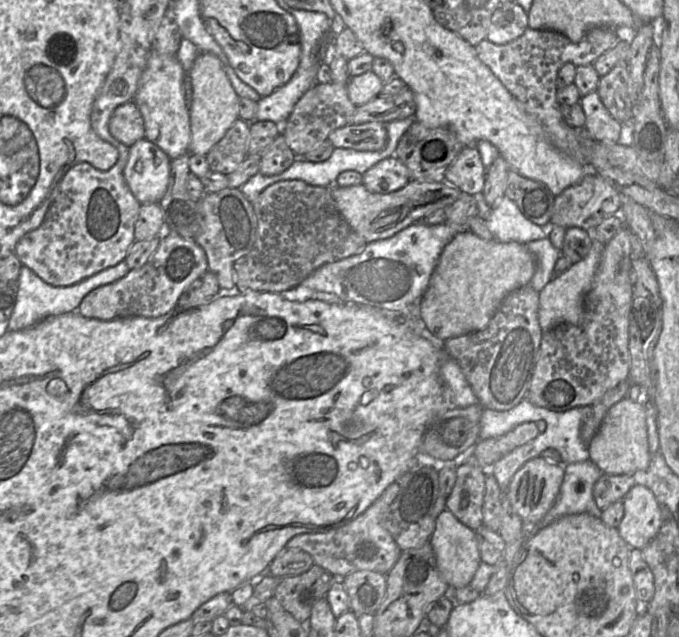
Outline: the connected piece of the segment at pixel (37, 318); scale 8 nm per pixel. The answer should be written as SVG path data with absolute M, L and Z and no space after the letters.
M126 262L106 268L71 286L52 286L38 277L30 268L21 266L17 280L17 295L10 318L6 321L5 330L20 331L34 326L47 317L75 312L82 299L92 290L113 283L124 277L130 269Z

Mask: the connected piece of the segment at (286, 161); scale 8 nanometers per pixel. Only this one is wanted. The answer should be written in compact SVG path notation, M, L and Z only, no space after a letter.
M279 134L261 153L259 172L266 176L280 174L287 170L297 158L284 136Z

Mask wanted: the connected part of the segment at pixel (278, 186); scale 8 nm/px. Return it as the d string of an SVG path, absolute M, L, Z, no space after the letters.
M282 180L275 182L268 187L266 187L256 199L254 199L251 204L257 218L257 231L256 240L253 244L252 249L248 254L241 257L234 263L234 274L235 274L235 284L239 288L242 294L247 294L249 292L272 292L280 293L300 285L309 275L311 275L316 269L324 264L336 262L347 258L352 255L361 253L367 246L367 242L357 234L343 218L339 212L336 203L332 197L332 187L320 187L312 186L305 183L302 180Z

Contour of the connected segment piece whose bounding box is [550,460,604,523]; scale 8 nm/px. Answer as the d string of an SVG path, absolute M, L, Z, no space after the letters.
M591 460L563 465L565 476L550 512L555 522L567 515L590 513L600 516L601 511L594 500L593 487L604 474Z

